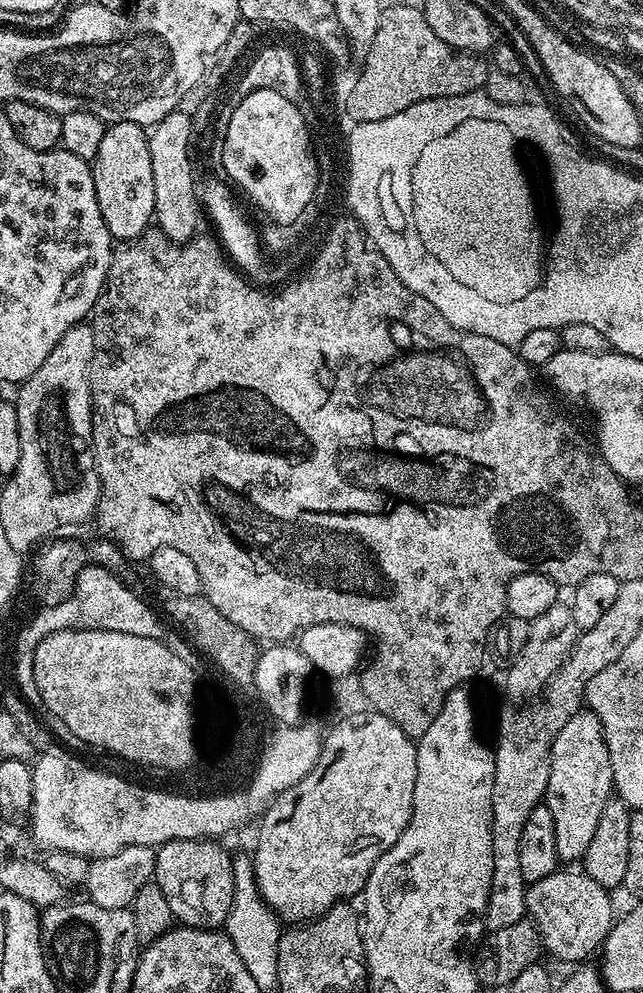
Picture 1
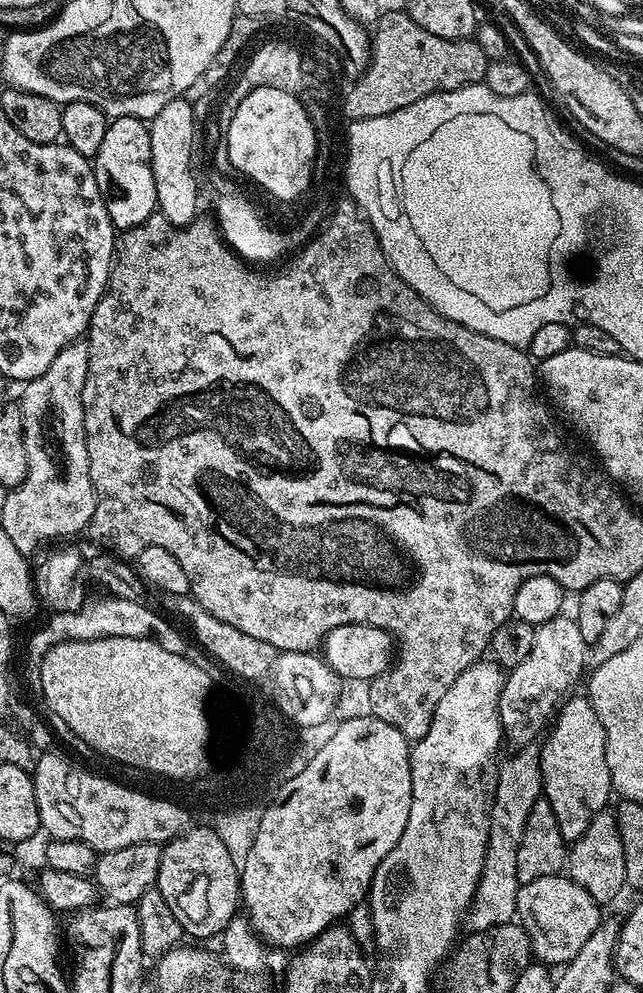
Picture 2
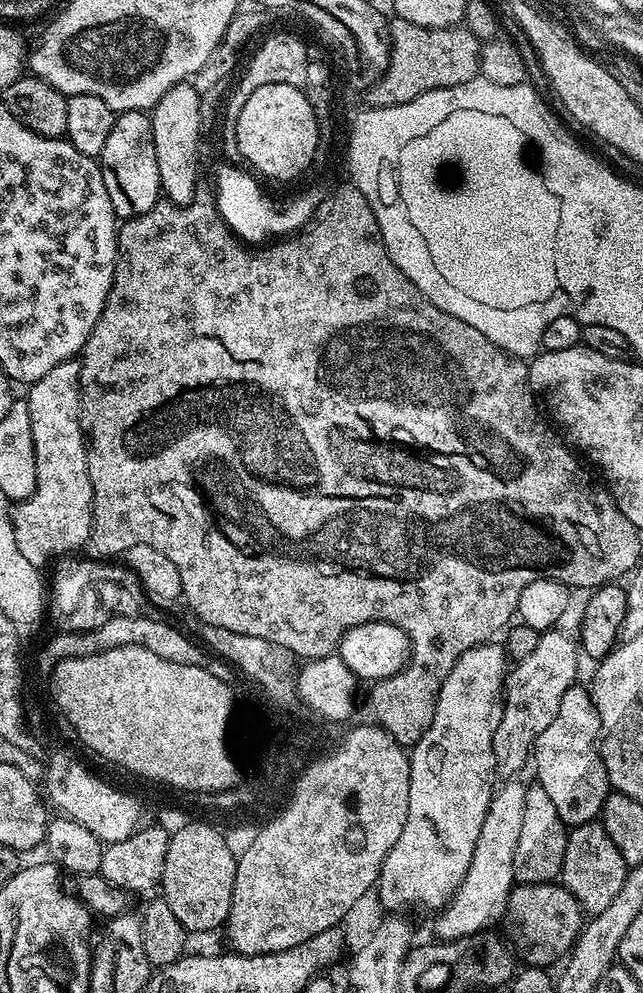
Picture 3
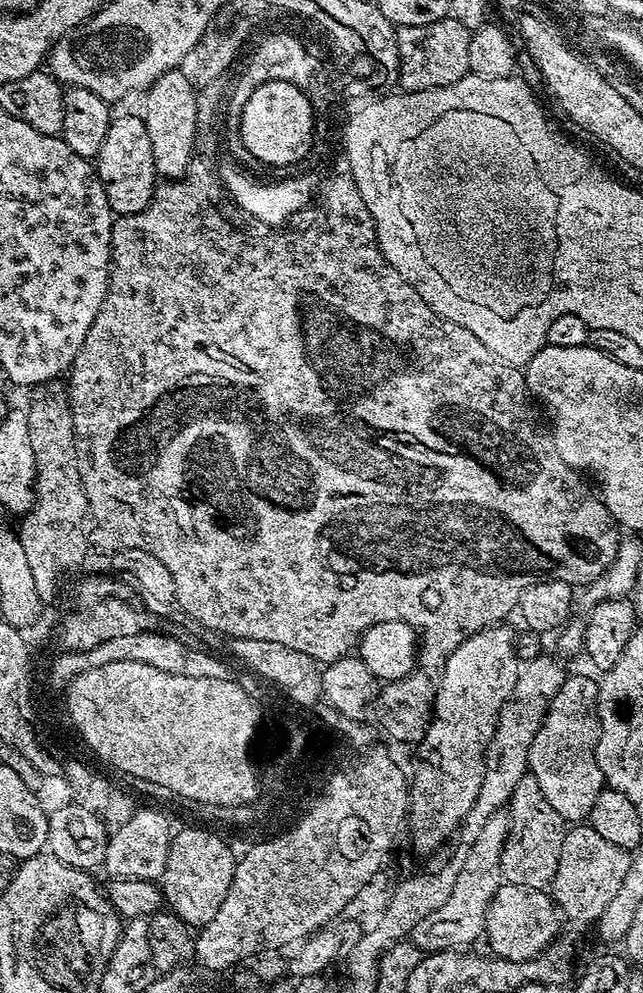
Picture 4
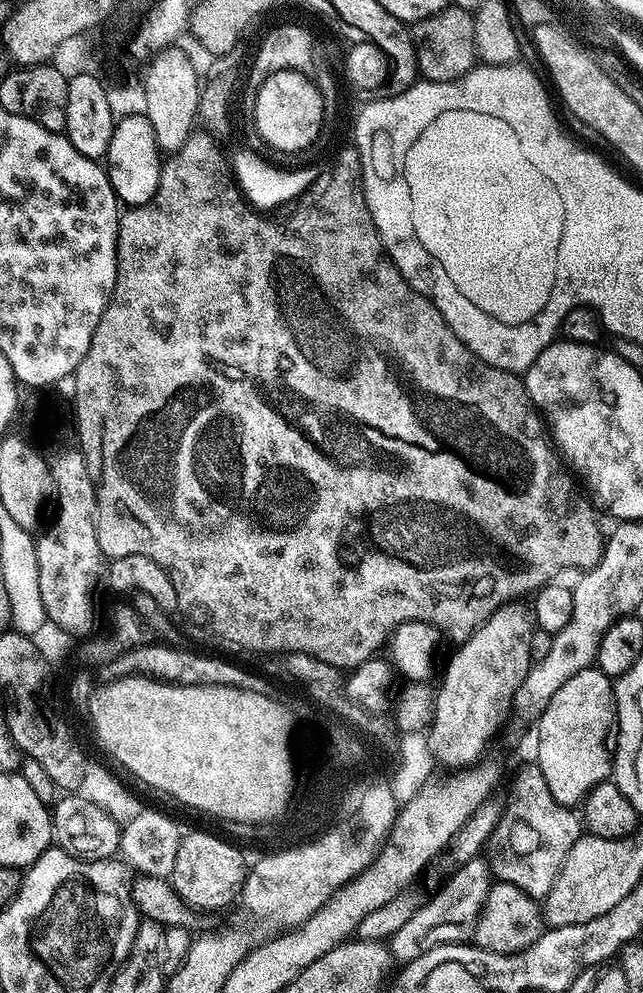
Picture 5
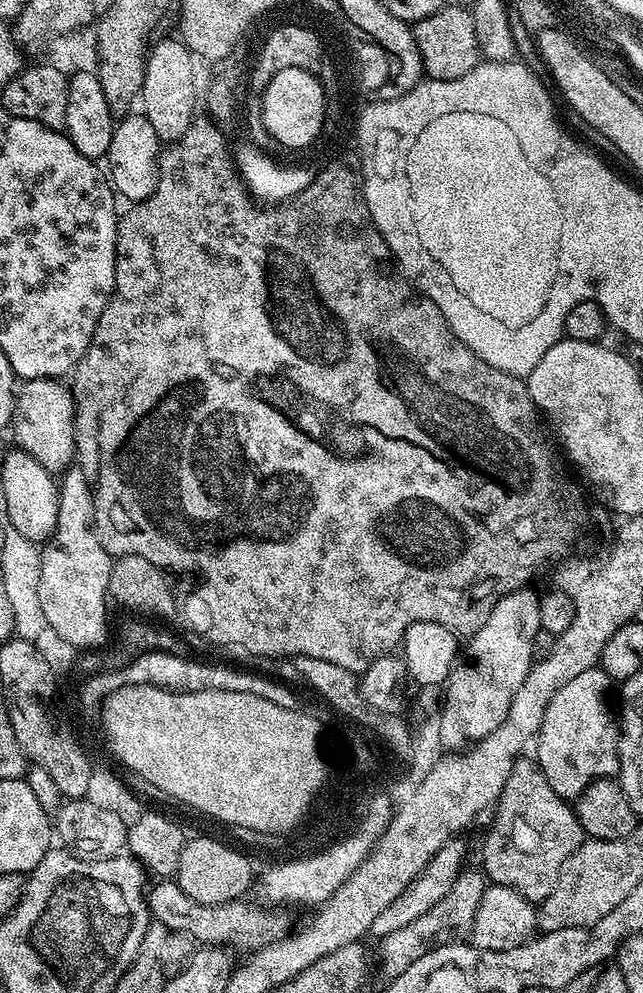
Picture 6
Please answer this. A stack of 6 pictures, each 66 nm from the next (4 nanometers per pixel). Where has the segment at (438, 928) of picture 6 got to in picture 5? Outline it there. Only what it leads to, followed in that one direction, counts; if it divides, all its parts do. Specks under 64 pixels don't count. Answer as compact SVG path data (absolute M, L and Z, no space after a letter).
M477 858L459 865L455 871L436 897L422 905L417 912L413 911L408 920L402 922L402 930L390 937L392 952L400 962L418 958L434 950L434 946L458 944L473 939L480 912L484 909L488 891L494 883L492 865L487 859Z

